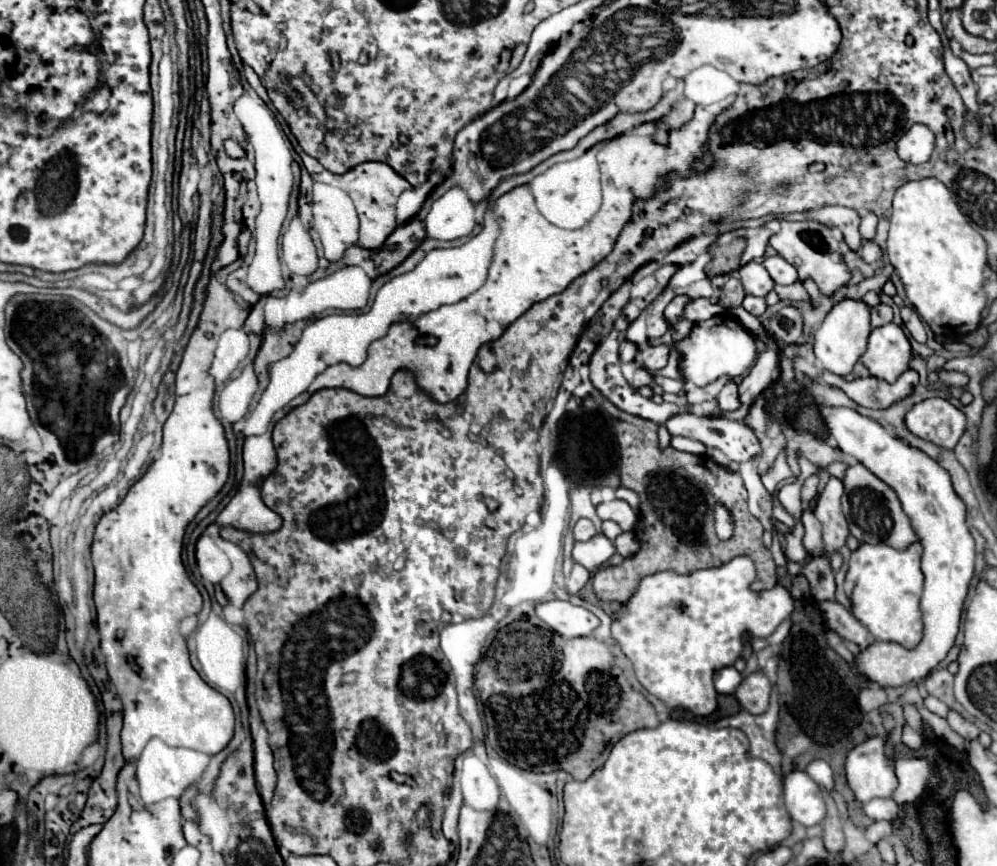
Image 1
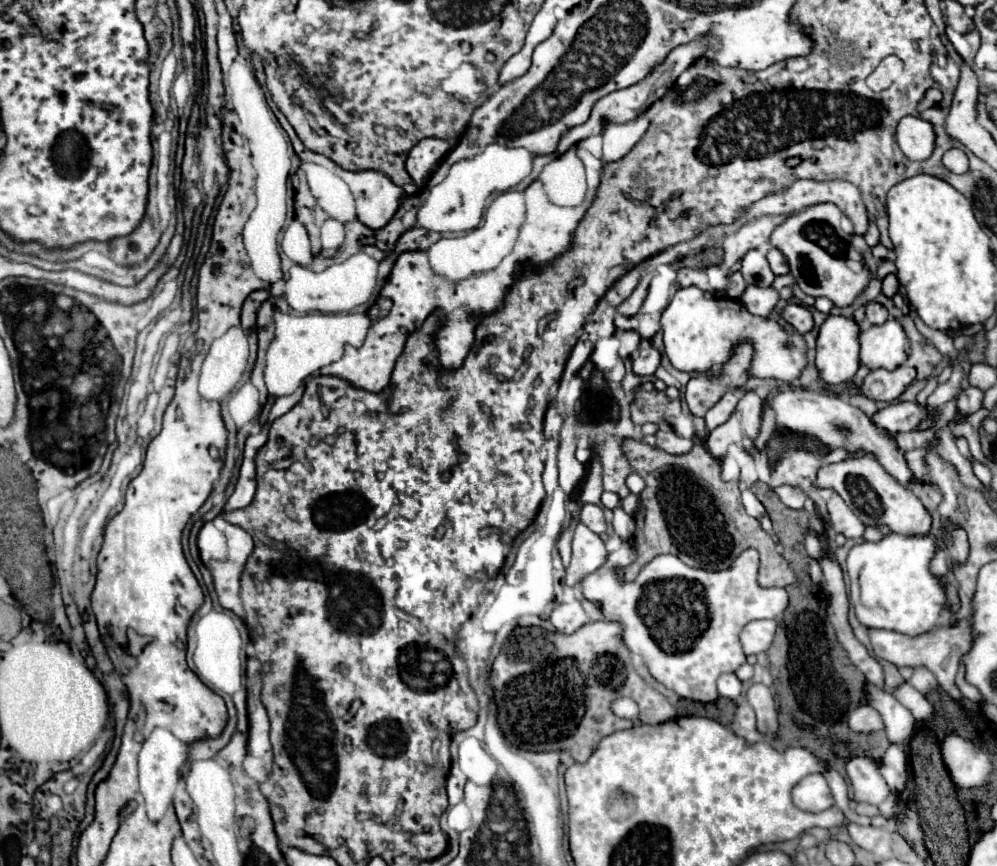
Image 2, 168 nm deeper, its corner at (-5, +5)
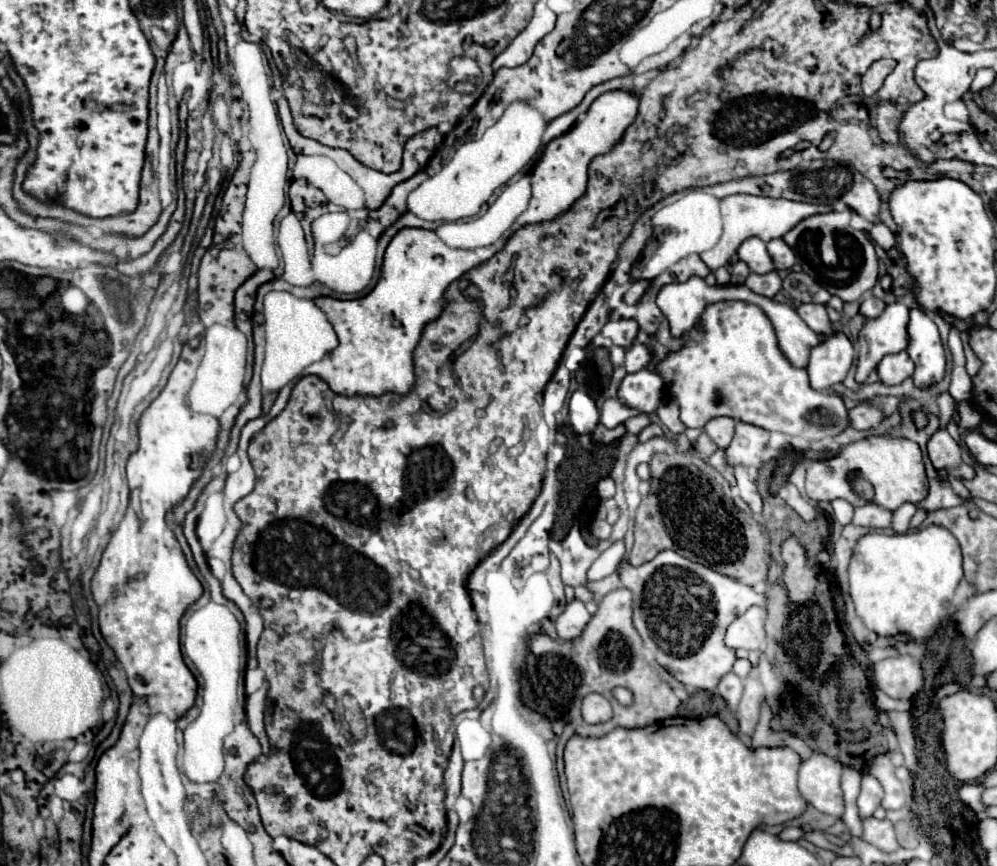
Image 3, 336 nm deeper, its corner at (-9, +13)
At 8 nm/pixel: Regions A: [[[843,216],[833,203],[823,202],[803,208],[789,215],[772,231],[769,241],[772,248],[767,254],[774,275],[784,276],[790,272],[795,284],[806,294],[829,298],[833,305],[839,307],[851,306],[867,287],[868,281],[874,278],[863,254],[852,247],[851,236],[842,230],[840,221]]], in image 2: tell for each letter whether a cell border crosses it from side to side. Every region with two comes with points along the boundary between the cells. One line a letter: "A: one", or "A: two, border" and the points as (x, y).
A: two, border (772, 247), (774, 246), (786, 258), (790, 271)

